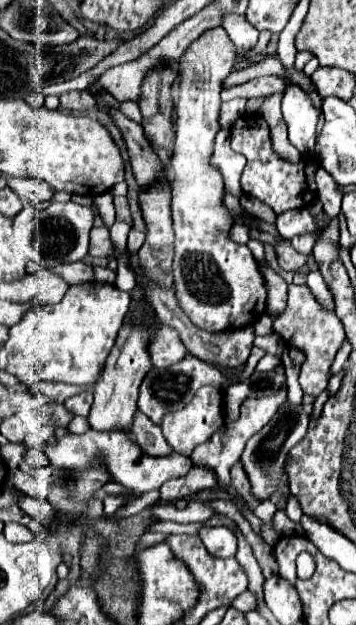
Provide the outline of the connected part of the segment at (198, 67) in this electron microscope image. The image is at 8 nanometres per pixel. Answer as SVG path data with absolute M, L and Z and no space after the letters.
M222 26L210 28L194 40L188 50L178 60L180 74L180 96L176 100L176 140L174 140L174 158L172 158L172 220L174 220L174 290L180 308L184 314L202 330L222 332L232 328L250 326L264 314L266 308L266 288L264 278L258 272L258 264L246 244L238 244L230 238L230 228L234 220L230 210L224 206L224 178L220 170L210 162L214 152L214 138L220 132L220 92L222 84L234 68L238 50L228 38L228 32Z

